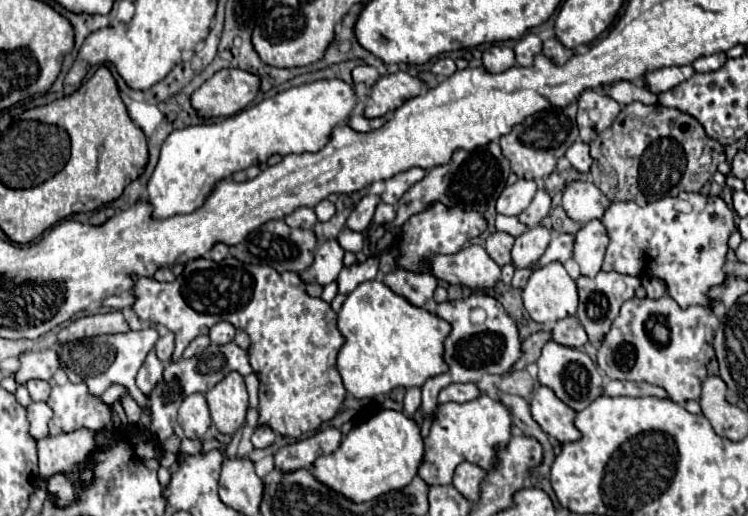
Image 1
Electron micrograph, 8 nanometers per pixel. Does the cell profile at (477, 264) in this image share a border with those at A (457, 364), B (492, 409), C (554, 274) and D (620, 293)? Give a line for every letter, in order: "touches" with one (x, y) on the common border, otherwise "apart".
A: touches (478, 290)
B: apart
C: apart
D: apart

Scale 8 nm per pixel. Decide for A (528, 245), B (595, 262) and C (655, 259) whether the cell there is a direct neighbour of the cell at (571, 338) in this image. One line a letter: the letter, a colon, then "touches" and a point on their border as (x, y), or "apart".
A: apart
B: apart
C: apart

